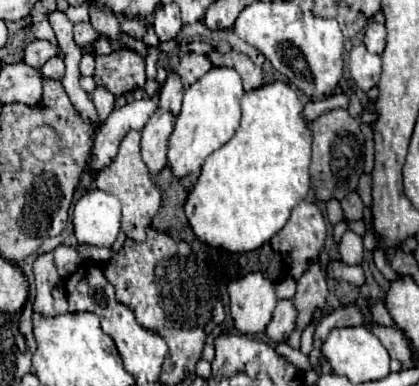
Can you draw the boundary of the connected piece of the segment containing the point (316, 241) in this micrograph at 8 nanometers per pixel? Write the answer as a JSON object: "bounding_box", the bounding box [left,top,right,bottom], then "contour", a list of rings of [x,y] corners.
{"bounding_box":[270,200,326,278],"contour":[[[302,200],[294,210],[292,210],[292,216],[290,220],[286,222],[286,226],[270,240],[272,248],[280,254],[288,252],[292,256],[292,268],[290,268],[290,274],[292,278],[300,278],[310,266],[312,262],[316,262],[324,250],[324,240],[326,240],[326,222],[324,222],[324,212],[320,210],[318,204],[314,202],[308,202],[308,200]]]}

